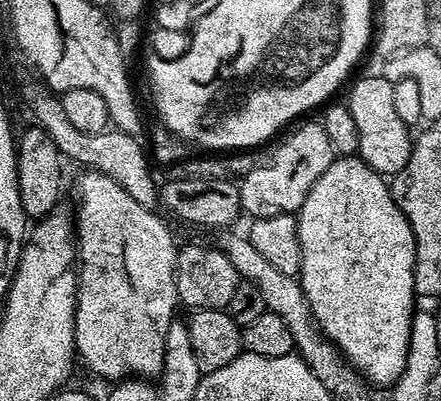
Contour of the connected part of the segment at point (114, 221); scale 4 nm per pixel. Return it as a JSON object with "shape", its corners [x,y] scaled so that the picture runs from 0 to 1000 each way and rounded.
{"shape":[[[197,421],[186,429],[177,444],[177,534],[172,531],[172,731],[168,738],[168,870],[175,890],[195,900],[195,913],[213,933],[224,933],[231,943],[254,943],[252,948],[293,945],[302,938],[306,945],[349,948],[367,930],[367,910],[372,908],[372,868],[374,868],[374,833],[381,828],[383,810],[399,793],[395,771],[406,771],[408,756],[404,748],[404,721],[399,718],[399,698],[395,696],[395,676],[404,671],[404,628],[406,616],[395,613],[395,594],[385,586],[385,574],[365,554],[363,546],[349,536],[351,526],[338,514],[320,514],[308,509],[308,499],[299,499],[299,489],[290,489],[290,479],[281,479],[281,469],[272,469],[272,459],[263,459],[263,449],[254,449],[245,439],[236,439],[222,424]]]}

